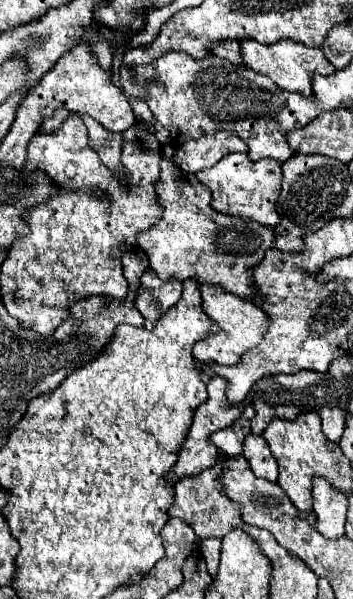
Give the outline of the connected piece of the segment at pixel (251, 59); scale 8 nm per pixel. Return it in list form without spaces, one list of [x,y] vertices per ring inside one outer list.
[[[244,37],[244,39],[240,39],[240,51],[242,51],[244,65],[248,69],[252,69],[256,73],[264,73],[266,77],[272,77],[272,81],[276,81],[276,85],[280,85],[282,89],[298,91],[304,95],[312,93],[312,75],[332,71],[332,65],[328,65],[328,61],[324,61],[324,53],[320,53],[318,47],[310,49],[292,39],[280,39],[278,43],[262,45],[256,39]]]

